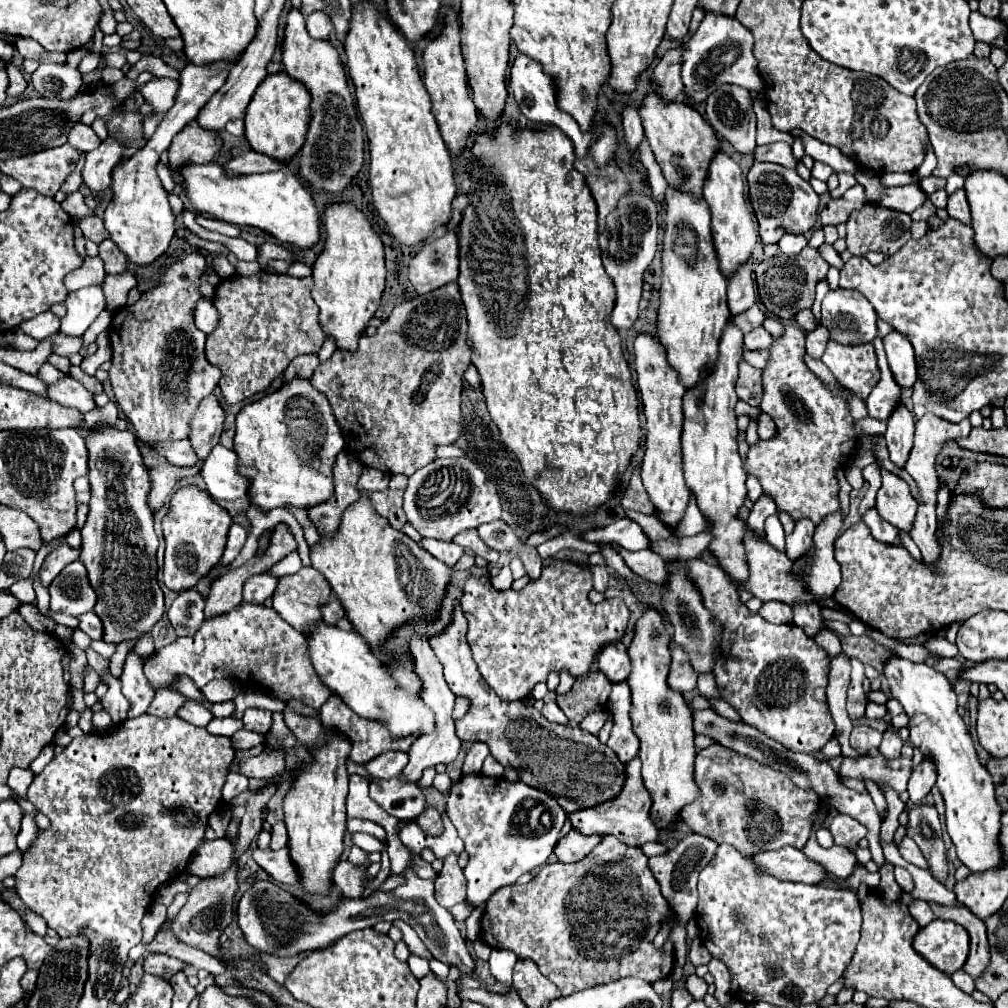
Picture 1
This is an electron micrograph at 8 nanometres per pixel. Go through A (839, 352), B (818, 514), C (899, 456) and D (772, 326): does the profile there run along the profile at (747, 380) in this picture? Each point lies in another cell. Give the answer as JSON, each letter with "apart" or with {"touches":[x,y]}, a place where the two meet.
{"A":"apart","B":{"touches":[762,387]},"C":"apart","D":"apart"}

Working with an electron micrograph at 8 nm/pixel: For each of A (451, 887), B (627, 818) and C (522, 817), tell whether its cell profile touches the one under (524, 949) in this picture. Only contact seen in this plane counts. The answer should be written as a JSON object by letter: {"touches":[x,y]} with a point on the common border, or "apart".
{"A":"apart","B":{"touches":[621,841]},"C":{"touches":[499,888]}}

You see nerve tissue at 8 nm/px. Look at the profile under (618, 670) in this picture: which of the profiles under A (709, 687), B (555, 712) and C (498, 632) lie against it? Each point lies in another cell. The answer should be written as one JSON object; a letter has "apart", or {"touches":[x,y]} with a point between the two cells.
{"A":"apart","B":"apart","C":{"touches":[605,645]}}

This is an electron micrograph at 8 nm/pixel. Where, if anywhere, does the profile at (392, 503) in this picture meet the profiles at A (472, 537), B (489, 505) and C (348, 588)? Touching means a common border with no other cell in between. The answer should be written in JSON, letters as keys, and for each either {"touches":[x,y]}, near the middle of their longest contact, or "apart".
{"A":"apart","B":{"touches":[402,507]},"C":{"touches":[381,515]}}

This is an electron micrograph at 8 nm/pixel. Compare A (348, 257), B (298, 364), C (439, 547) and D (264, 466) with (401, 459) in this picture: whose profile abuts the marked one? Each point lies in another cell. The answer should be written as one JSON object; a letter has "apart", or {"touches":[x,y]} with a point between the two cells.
{"A":{"touches":[350,350]},"B":{"touches":[313,371]},"C":"apart","D":{"touches":[330,407]}}

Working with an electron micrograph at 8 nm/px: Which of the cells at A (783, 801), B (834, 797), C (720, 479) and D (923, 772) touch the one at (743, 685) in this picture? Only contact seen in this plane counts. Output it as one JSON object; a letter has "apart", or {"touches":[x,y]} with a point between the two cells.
{"A":"apart","B":{"touches":[774,739]},"C":{"touches":[727,576]},"D":"apart"}

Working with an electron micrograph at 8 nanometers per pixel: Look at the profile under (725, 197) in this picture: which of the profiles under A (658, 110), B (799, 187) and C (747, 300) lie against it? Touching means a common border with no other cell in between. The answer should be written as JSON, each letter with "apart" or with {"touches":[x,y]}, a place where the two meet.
{"A":{"touches":[707,172]},"B":{"touches":[754,216]},"C":{"touches":[738,268]}}

